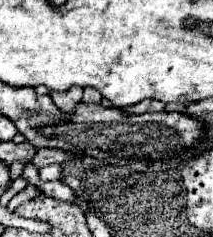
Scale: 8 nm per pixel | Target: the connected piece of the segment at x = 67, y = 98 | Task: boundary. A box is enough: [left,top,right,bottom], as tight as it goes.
[51,87,83,115]

